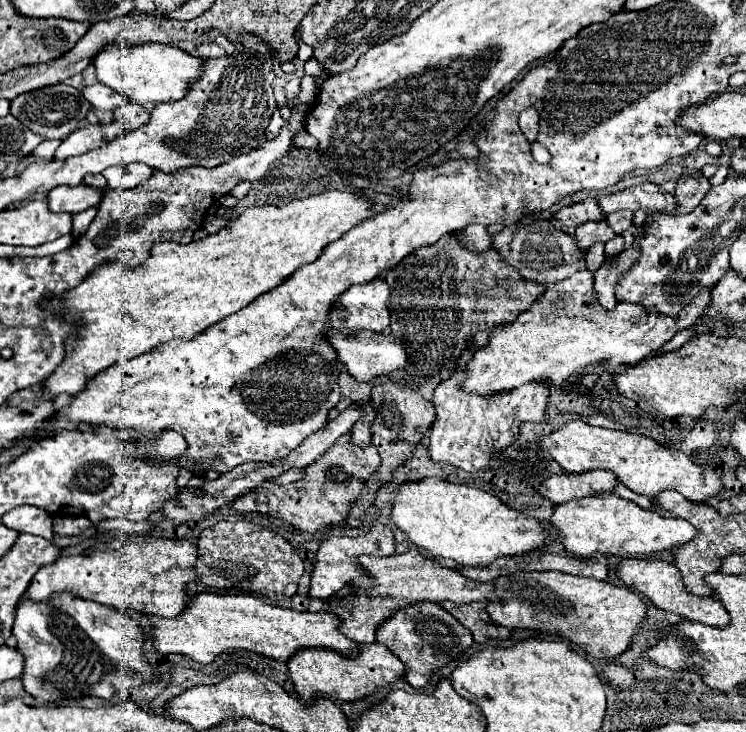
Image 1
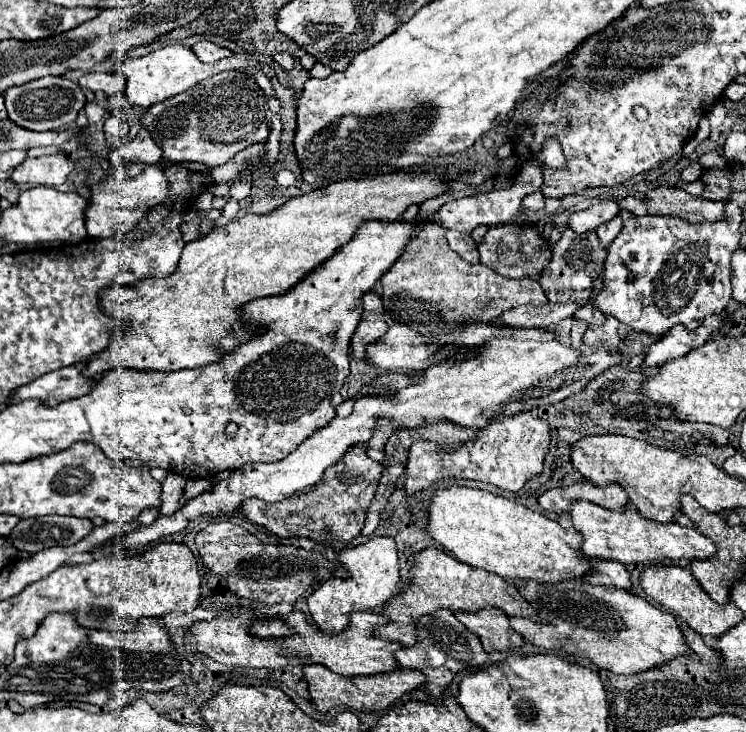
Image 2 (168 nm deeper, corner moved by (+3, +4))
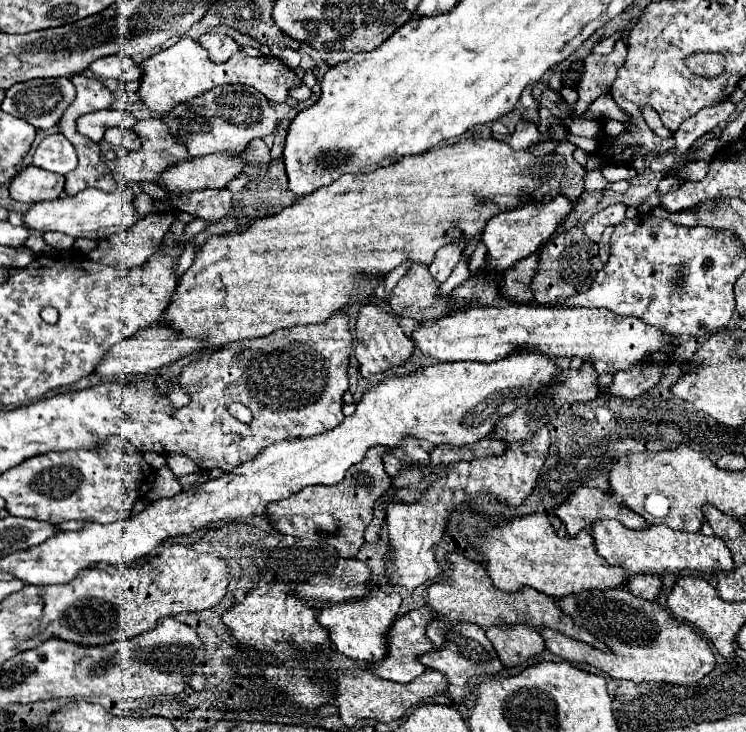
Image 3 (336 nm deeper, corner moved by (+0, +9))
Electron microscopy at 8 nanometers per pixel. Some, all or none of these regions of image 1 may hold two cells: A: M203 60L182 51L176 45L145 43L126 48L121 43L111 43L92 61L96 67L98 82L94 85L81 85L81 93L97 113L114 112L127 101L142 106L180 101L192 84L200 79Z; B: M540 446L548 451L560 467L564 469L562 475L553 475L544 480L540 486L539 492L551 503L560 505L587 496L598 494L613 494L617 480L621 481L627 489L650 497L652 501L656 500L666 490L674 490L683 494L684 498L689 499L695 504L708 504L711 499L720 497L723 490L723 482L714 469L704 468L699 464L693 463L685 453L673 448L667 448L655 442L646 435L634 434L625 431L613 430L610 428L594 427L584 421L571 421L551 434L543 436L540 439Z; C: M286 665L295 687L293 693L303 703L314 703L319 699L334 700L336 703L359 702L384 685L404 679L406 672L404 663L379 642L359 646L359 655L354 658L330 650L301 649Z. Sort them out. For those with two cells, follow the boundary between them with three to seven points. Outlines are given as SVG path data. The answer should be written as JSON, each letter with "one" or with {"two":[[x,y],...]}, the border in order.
{"A":{"two":[[98,82],[115,88],[128,100]]},"B":{"two":[[564,472],[582,473],[587,470],[606,469],[613,473],[617,479]]},"C":"one"}

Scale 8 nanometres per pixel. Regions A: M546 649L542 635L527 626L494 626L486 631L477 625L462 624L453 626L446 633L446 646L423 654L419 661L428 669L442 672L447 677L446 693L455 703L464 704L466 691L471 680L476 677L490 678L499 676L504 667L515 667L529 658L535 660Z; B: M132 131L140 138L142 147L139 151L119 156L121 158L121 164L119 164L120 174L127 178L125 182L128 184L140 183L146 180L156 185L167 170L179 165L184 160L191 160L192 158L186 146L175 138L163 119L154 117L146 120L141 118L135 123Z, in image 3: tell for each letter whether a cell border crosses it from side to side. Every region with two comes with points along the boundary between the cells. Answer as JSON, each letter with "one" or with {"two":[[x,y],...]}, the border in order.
{"A":{"two":[[486,631],[486,637],[504,666]]},"B":"one"}

